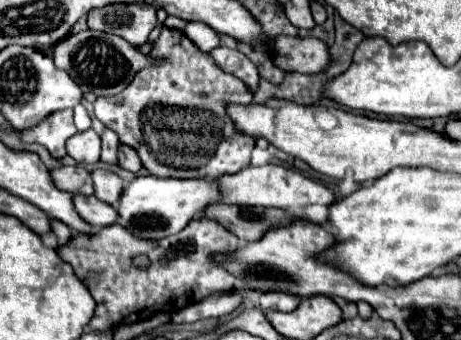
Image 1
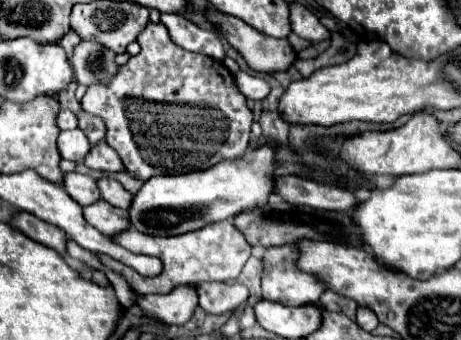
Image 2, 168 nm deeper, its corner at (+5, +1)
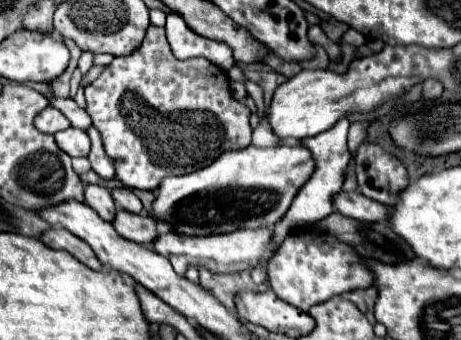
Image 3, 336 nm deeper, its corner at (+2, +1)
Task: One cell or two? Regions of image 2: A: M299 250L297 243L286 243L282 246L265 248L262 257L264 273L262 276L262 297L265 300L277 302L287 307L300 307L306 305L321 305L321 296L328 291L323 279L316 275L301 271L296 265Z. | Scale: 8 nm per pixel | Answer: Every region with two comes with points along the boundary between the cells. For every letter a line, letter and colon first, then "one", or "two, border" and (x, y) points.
A: one

